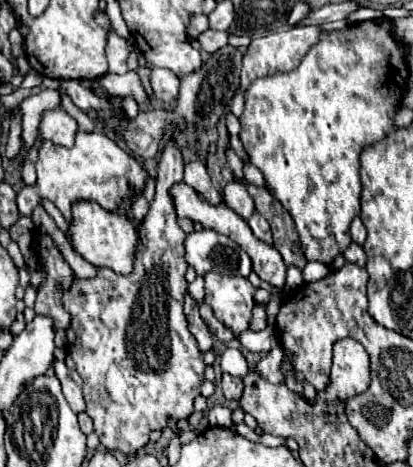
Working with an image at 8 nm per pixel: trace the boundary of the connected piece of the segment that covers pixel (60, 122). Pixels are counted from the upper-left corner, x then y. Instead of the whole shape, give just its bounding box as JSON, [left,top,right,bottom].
[40,108,78,148]

